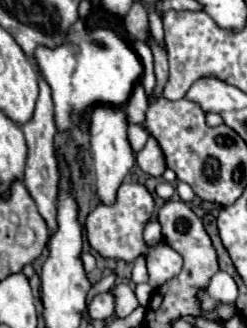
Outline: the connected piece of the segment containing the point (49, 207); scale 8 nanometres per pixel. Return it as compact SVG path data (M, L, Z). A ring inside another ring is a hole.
M39 71L39 99L35 105L35 113L33 117L21 127L27 139L27 147L29 147L29 155L27 155L27 165L25 165L25 187L31 193L31 197L37 203L37 209L41 213L41 217L47 223L49 235L53 235L57 231L57 183L59 183L59 171L57 171L57 159L53 153L53 135L55 135L55 121L53 121L53 99L51 99L51 87L49 83L43 79L41 71Z

